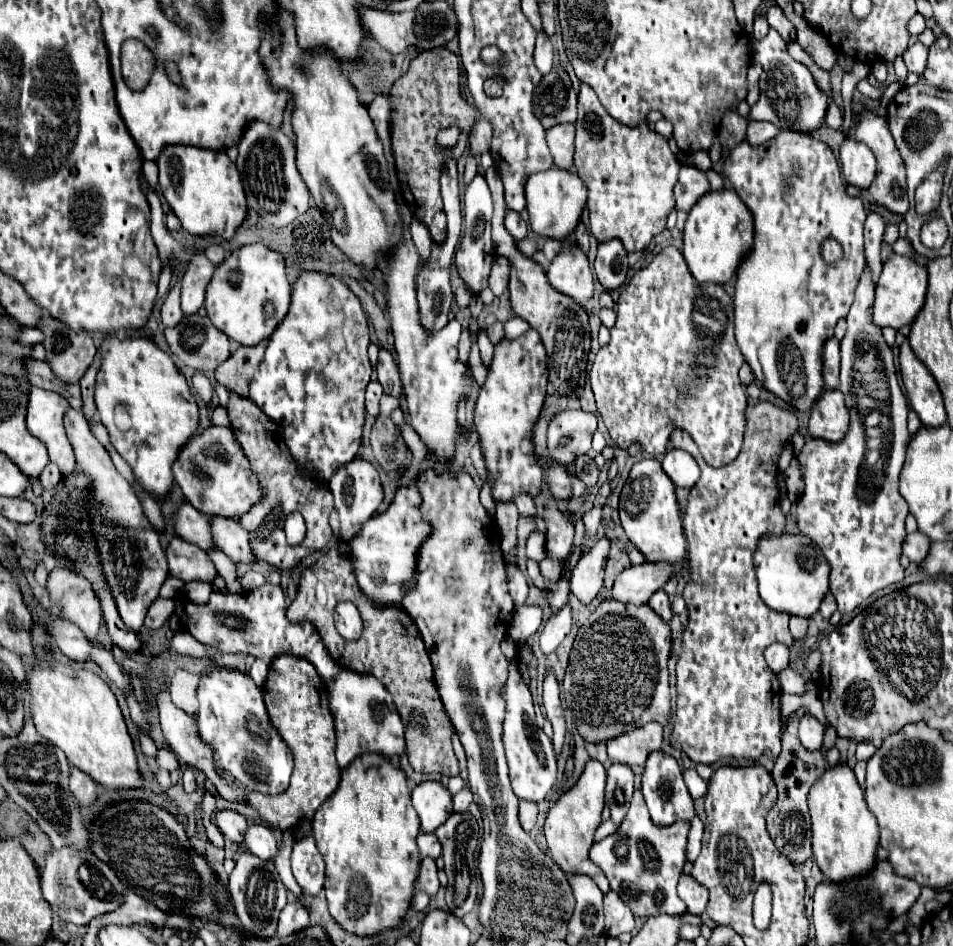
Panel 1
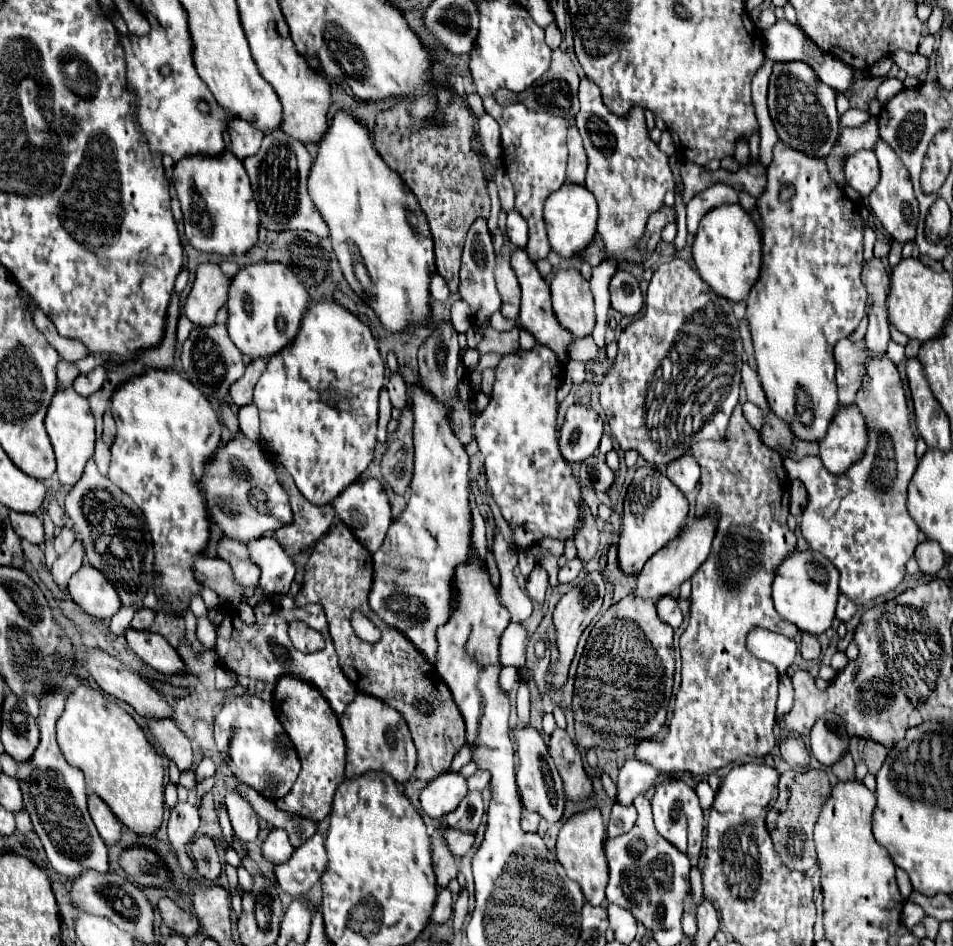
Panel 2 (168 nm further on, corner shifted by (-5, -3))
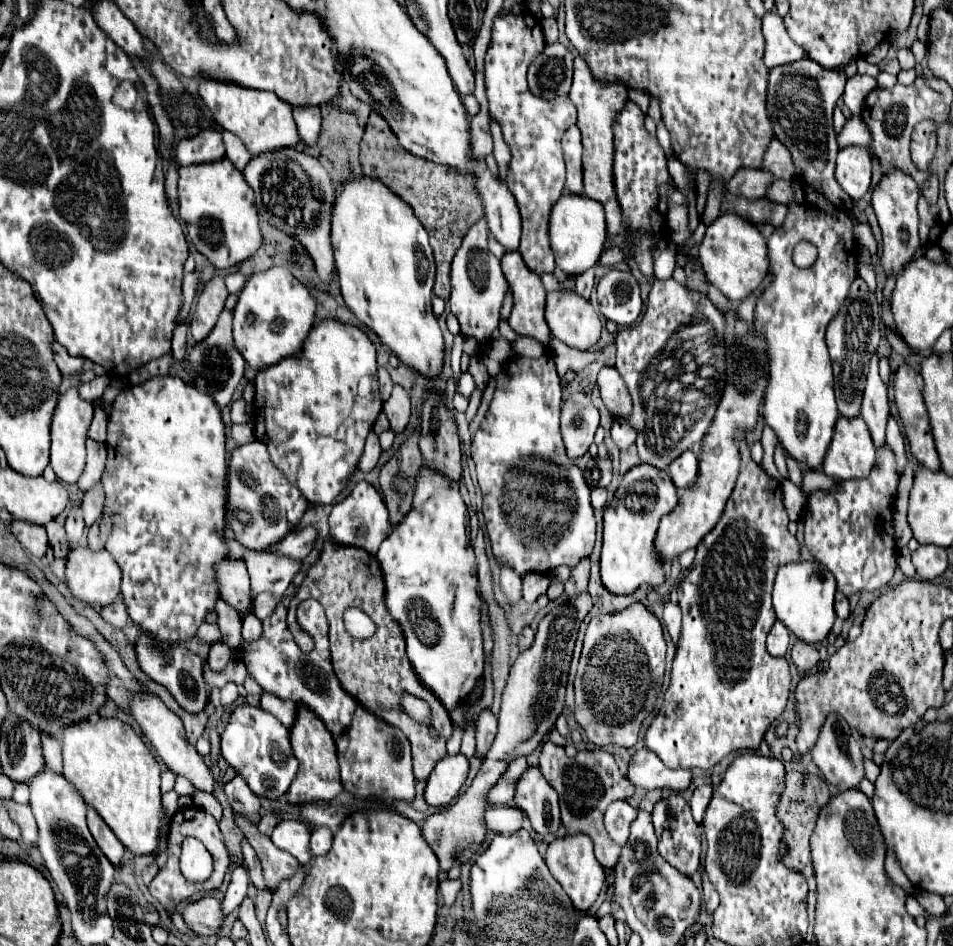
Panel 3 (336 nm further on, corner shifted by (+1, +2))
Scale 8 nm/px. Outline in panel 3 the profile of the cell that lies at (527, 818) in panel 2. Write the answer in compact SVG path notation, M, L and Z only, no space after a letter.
M489 808L485 812L485 826L493 832L503 832L503 834L511 834L517 832L523 826L525 814L519 808Z

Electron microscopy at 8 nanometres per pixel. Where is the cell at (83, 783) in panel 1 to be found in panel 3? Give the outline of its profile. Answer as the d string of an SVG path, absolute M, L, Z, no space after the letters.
M87 810L87 824L103 854L117 866L125 852L125 846L121 844L121 840L113 834L113 830L109 830L109 826L105 826L105 820L101 820L101 816L95 810Z

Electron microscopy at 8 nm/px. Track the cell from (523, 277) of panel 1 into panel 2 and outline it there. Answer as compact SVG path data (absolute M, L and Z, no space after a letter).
M515 249L515 251L511 253L511 267L513 267L513 271L515 271L517 279L519 279L521 293L523 293L523 297L521 297L519 327L525 329L525 331L529 331L539 343L551 347L551 349L557 353L557 357L559 357L561 361L565 361L565 359L567 359L565 347L573 341L573 335L567 335L567 331L563 331L563 327L559 327L559 323L557 323L557 319L555 319L555 315L553 315L553 311L551 311L551 293L549 293L547 281L541 277L541 273L537 271L535 263L531 263L531 259L527 259L525 249Z

